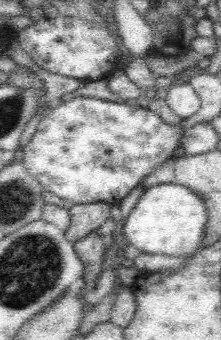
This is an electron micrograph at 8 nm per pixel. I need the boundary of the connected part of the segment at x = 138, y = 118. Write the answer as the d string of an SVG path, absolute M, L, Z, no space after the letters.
M73 97L59 107L53 107L39 123L33 139L23 147L23 165L35 175L35 179L43 185L43 189L61 199L79 203L95 203L105 201L109 205L125 199L135 187L143 183L143 179L161 163L175 157L177 145L183 137L183 127L167 125L157 113L149 109L141 109L133 103L113 103L95 97Z

